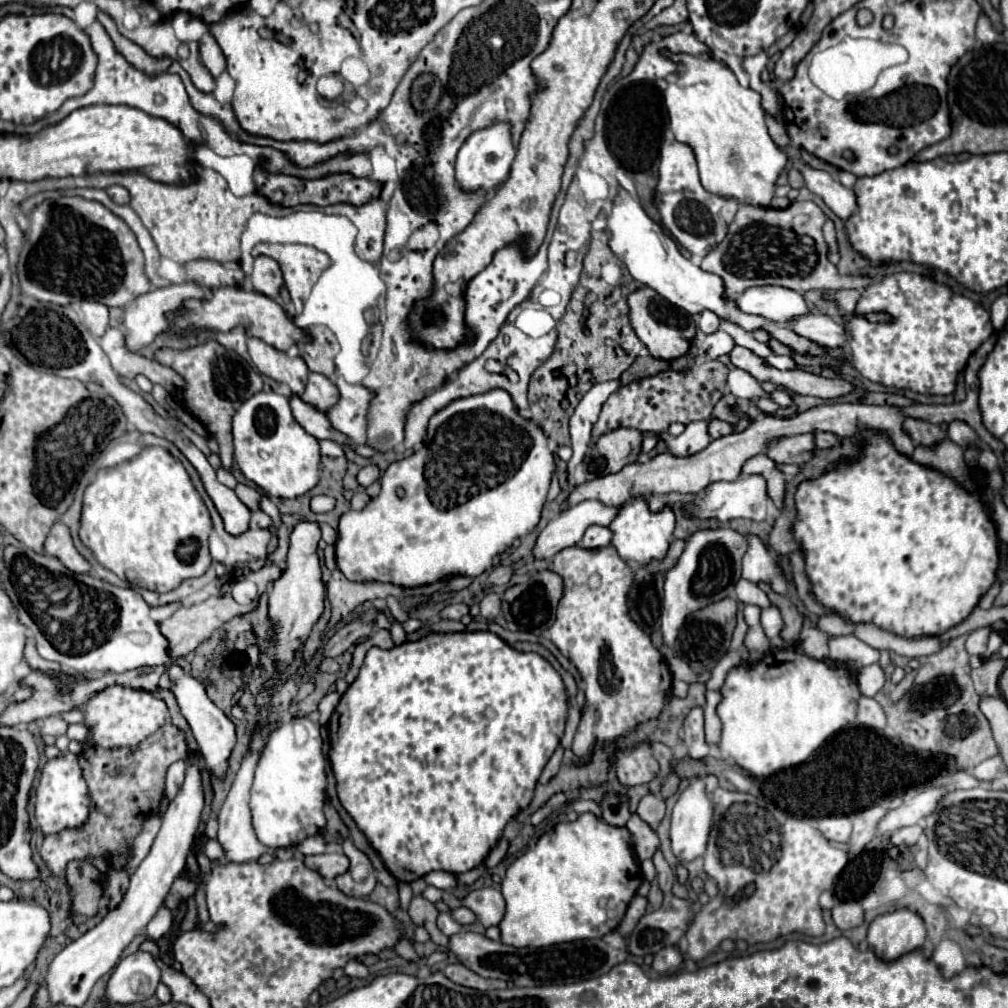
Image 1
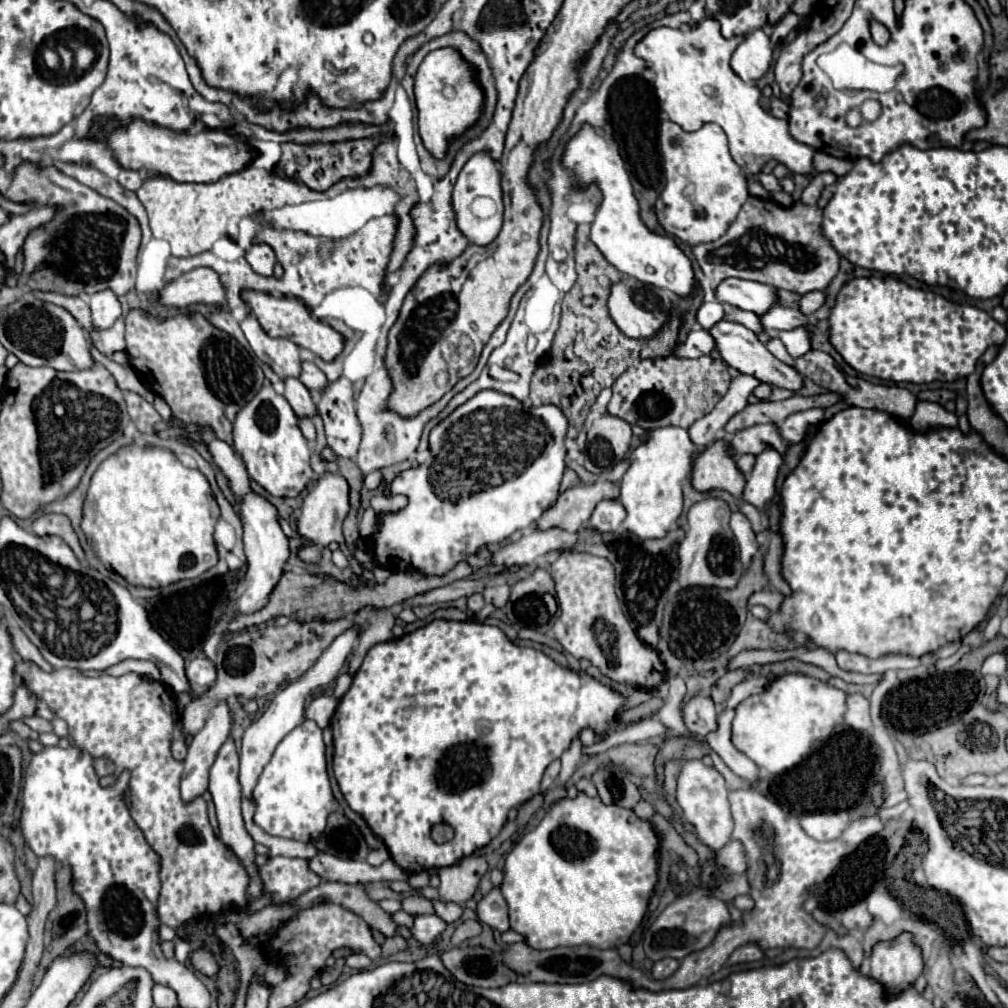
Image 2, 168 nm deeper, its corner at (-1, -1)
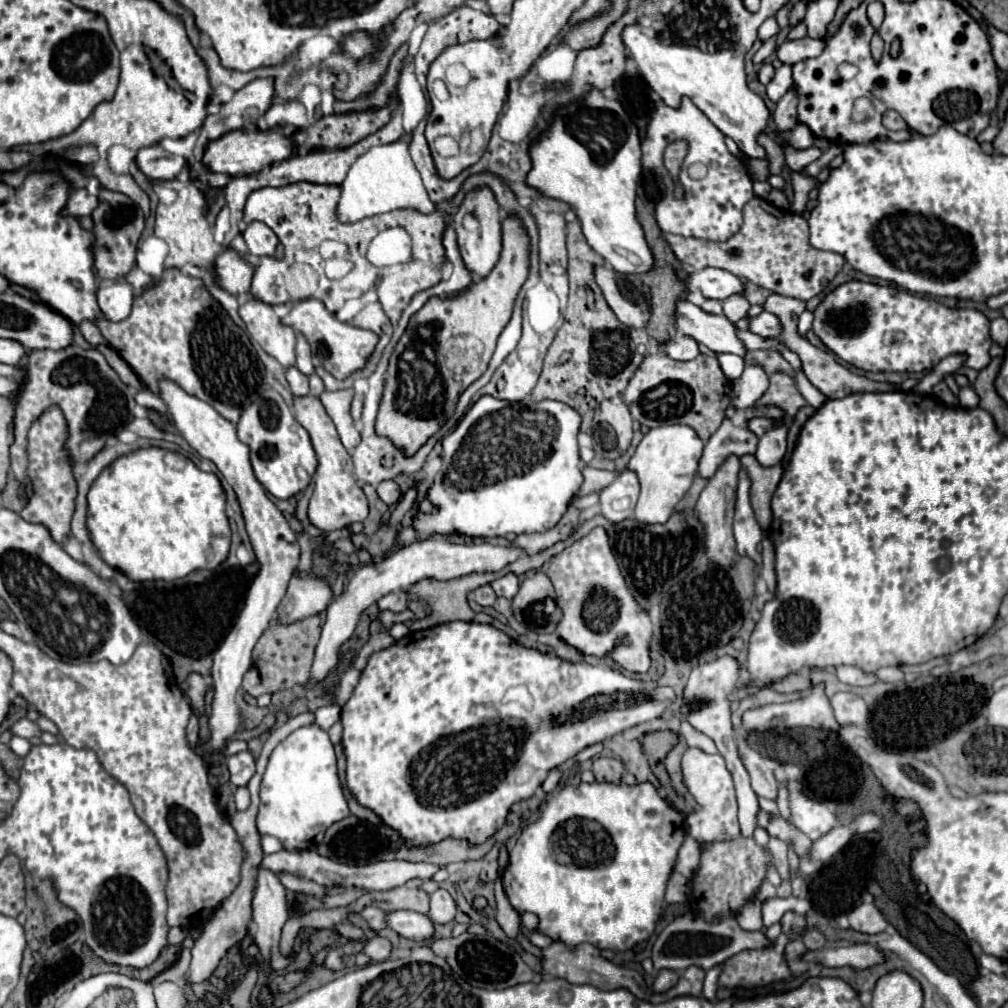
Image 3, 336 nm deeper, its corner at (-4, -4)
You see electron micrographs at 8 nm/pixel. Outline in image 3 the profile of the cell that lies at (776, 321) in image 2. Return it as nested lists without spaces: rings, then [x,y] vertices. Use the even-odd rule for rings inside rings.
[[[763,311],[757,317],[749,317],[749,331],[759,337],[777,337],[781,333],[781,325],[773,313]]]

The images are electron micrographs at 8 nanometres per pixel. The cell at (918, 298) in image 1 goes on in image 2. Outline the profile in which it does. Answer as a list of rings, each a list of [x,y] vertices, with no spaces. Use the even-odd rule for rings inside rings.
[[[870,276],[854,278],[848,282],[840,296],[838,304],[830,314],[830,342],[838,354],[850,364],[856,372],[880,378],[884,382],[956,382],[956,378],[966,378],[974,372],[976,360],[992,344],[1002,344],[1006,340],[1006,328],[998,324],[990,314],[976,306],[954,304],[940,294],[924,292],[908,286],[902,280],[892,276]]]

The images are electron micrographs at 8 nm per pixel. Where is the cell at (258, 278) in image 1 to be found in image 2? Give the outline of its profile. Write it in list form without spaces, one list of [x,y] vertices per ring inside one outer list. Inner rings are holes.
[[[254,244],[250,248],[250,252],[246,254],[246,262],[252,266],[252,270],[260,276],[272,276],[274,264],[276,264],[276,256],[274,250],[266,244]]]

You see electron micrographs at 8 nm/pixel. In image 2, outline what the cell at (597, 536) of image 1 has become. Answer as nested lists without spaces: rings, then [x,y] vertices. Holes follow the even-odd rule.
[[[604,500],[596,506],[590,516],[590,528],[598,532],[616,532],[624,520],[626,512],[618,500]]]

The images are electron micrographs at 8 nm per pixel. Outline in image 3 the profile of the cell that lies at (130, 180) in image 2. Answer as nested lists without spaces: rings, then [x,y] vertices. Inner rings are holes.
[[[147,147],[137,153],[137,167],[149,179],[177,179],[185,167],[185,159],[179,155],[167,153],[163,147]]]

